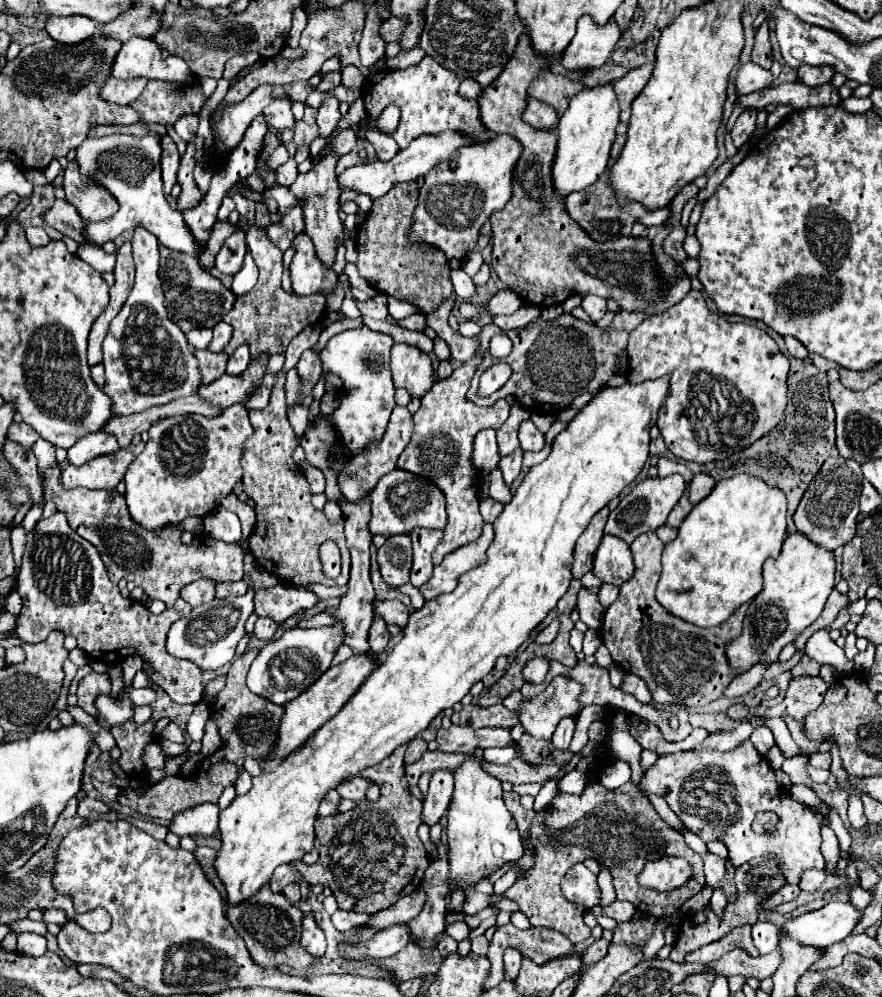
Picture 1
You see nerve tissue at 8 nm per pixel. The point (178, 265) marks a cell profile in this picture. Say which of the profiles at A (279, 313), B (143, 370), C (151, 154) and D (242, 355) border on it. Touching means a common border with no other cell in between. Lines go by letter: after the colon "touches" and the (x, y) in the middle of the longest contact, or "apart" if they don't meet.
A: touches (231, 309)
B: touches (164, 295)
C: touches (178, 251)
D: apart

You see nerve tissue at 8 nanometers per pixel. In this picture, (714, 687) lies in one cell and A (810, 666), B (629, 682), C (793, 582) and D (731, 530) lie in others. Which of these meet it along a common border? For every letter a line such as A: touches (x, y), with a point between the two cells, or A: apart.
A: apart
B: touches (643, 681)
C: touches (736, 639)
D: touches (680, 617)

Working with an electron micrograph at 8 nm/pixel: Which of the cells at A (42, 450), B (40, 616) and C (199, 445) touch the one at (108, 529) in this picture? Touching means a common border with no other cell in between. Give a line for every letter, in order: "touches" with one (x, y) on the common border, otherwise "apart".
A: touches (48, 469)
B: touches (91, 543)
C: touches (139, 523)

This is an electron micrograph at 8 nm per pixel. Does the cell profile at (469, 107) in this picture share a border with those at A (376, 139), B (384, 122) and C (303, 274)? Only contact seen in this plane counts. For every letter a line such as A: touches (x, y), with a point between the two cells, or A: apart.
A: touches (395, 141)
B: touches (384, 109)
C: apart

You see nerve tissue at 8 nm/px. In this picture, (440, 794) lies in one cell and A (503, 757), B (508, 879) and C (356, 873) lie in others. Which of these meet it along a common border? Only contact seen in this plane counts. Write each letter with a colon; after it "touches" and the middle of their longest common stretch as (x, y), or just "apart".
A: apart
B: apart
C: touches (422, 811)

